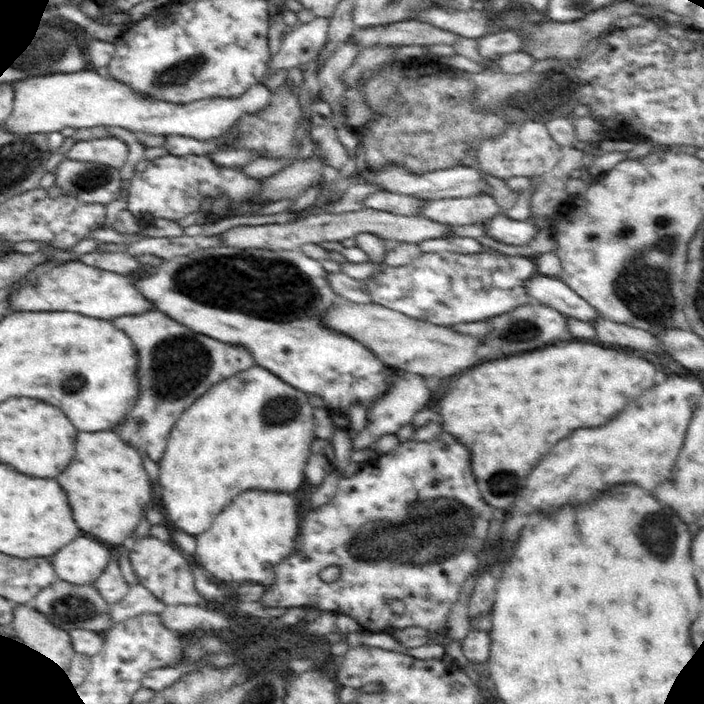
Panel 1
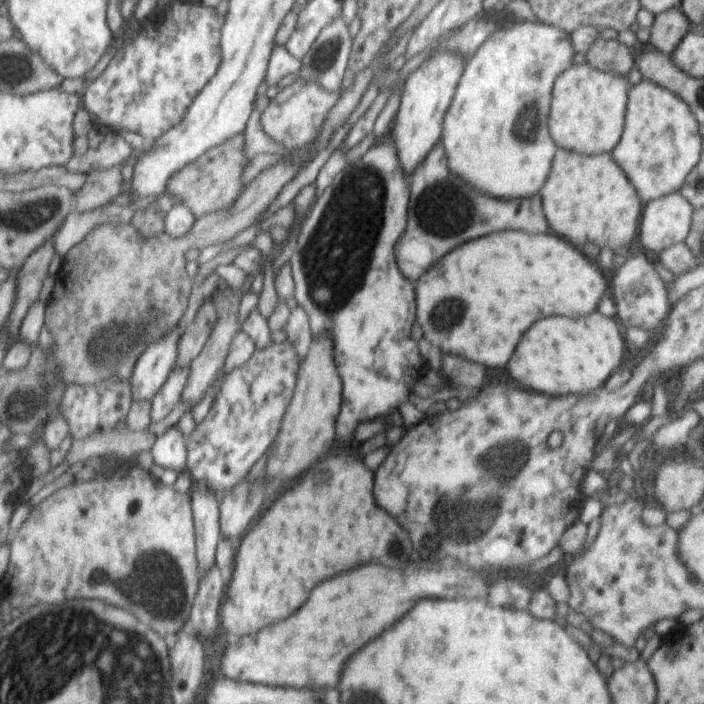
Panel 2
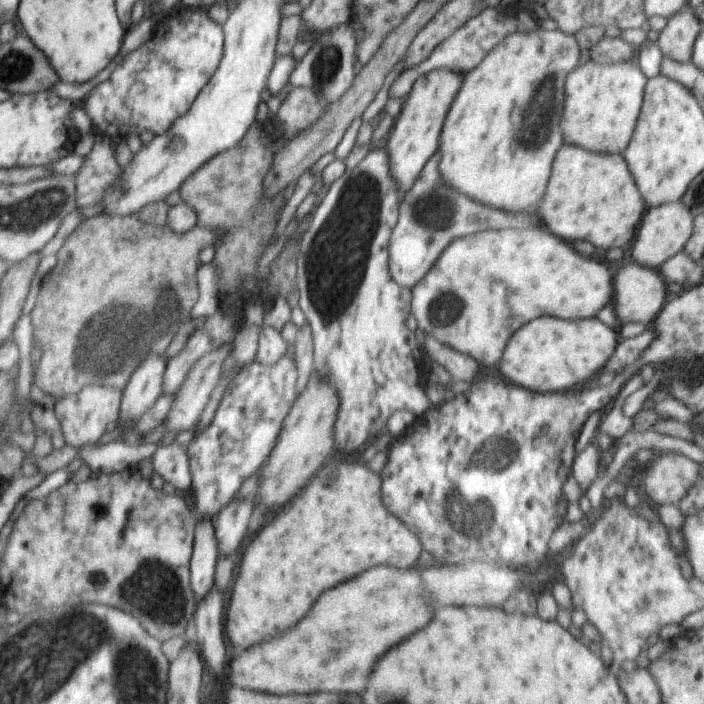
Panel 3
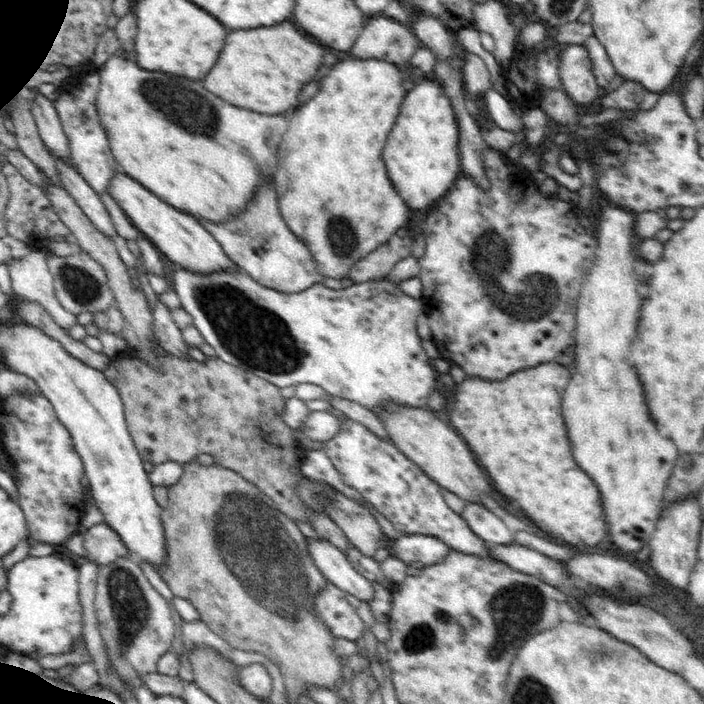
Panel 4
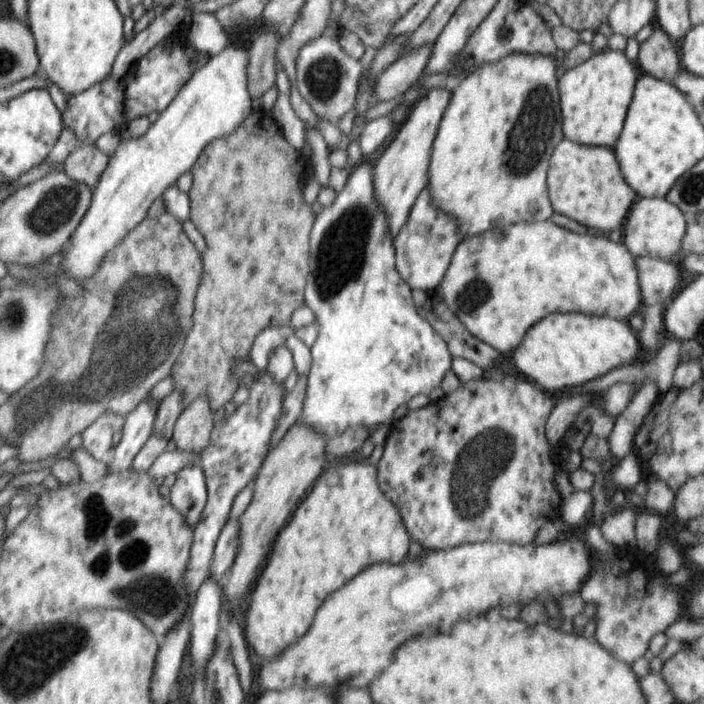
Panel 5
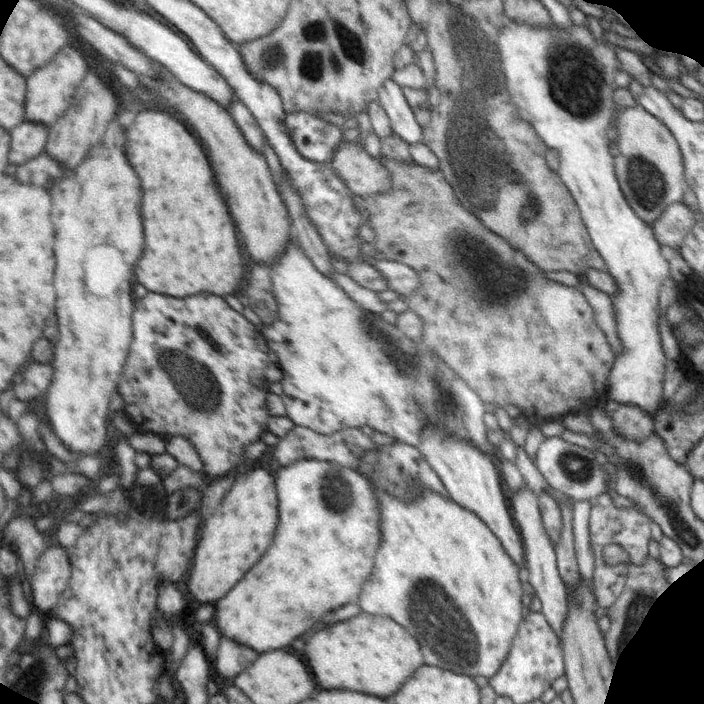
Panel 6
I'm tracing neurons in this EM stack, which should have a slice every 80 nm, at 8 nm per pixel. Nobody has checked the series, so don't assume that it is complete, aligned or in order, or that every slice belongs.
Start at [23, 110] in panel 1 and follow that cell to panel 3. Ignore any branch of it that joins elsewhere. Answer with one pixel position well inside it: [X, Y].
[223, 111]

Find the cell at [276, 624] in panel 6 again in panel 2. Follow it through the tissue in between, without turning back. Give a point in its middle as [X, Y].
[474, 304]

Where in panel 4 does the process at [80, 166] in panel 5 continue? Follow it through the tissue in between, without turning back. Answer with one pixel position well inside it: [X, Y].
[103, 544]

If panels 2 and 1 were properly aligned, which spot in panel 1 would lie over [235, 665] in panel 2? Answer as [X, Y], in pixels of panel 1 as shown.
[681, 404]

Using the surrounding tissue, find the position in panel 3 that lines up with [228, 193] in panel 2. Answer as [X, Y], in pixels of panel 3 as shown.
[234, 194]

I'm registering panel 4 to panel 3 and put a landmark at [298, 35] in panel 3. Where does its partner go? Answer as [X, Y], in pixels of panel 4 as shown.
[33, 298]

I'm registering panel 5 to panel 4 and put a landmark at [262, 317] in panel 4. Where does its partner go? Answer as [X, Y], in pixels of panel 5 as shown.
[360, 255]

